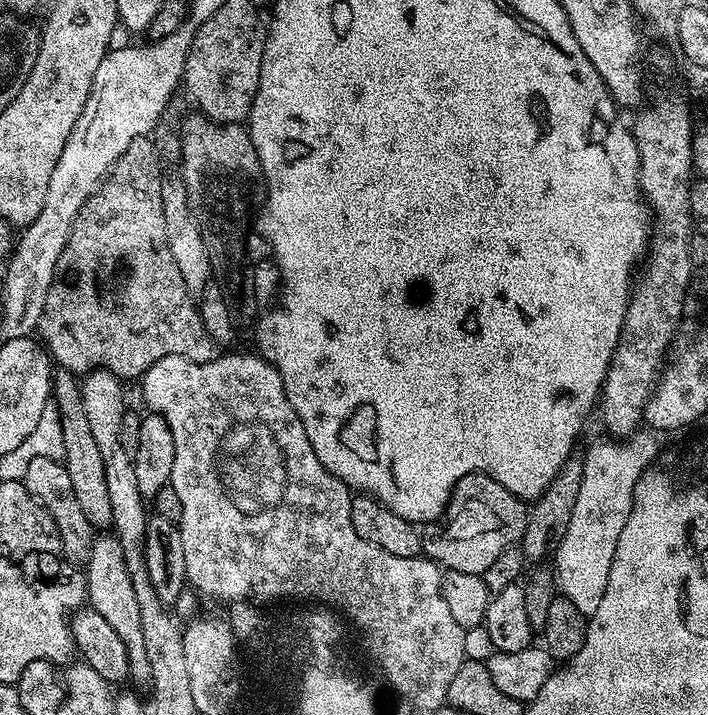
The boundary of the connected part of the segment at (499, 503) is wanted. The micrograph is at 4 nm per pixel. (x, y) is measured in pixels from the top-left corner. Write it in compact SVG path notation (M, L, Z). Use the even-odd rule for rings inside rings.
M481 472L466 474L456 484L448 498L444 533L427 533L422 552L429 560L435 560L441 569L483 576L484 571L506 549L519 545L528 525L529 505L516 497L502 482Z

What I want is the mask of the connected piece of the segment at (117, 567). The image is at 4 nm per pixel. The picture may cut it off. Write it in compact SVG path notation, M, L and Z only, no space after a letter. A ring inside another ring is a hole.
M100 534L93 539L86 575L88 577L87 603L110 622L112 629L126 645L129 660L128 675L131 681L134 680L144 686L151 685L152 670L146 655L146 638L142 635L142 614L138 610L138 597L134 594L134 582L130 578L130 570L126 570L122 542L115 534Z

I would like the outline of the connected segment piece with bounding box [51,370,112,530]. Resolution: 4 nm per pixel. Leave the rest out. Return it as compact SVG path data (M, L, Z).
M63 370L57 371L52 378L51 399L60 413L60 421L62 422L62 440L64 442L62 462L66 466L66 474L70 474L70 483L74 486L74 495L78 497L78 506L82 506L86 518L90 518L93 529L108 530L112 527L112 511L110 510L109 487L106 486L106 469L102 467L102 454L94 442L94 433L90 430L90 422L86 422L86 410L82 406L80 381L81 377L77 373Z

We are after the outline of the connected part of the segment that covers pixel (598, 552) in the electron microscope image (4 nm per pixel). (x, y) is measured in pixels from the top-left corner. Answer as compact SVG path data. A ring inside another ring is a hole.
M637 430L619 442L604 438L601 444L583 453L582 490L578 490L578 502L570 526L566 526L566 538L562 538L554 553L554 576L561 595L569 598L584 616L596 608L604 578L610 576L614 546L618 546L618 534L622 534L622 526L626 526L626 518L632 513L636 483L655 461L652 460L656 456L655 438L651 431Z

